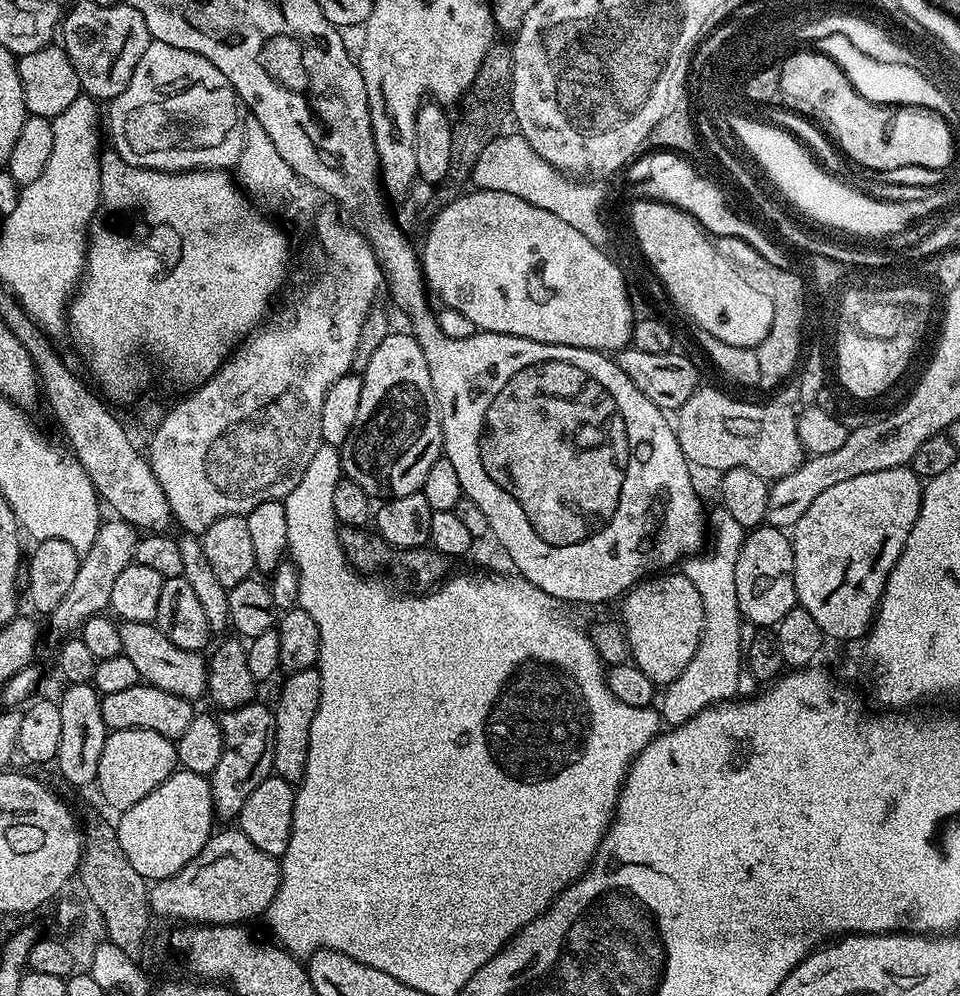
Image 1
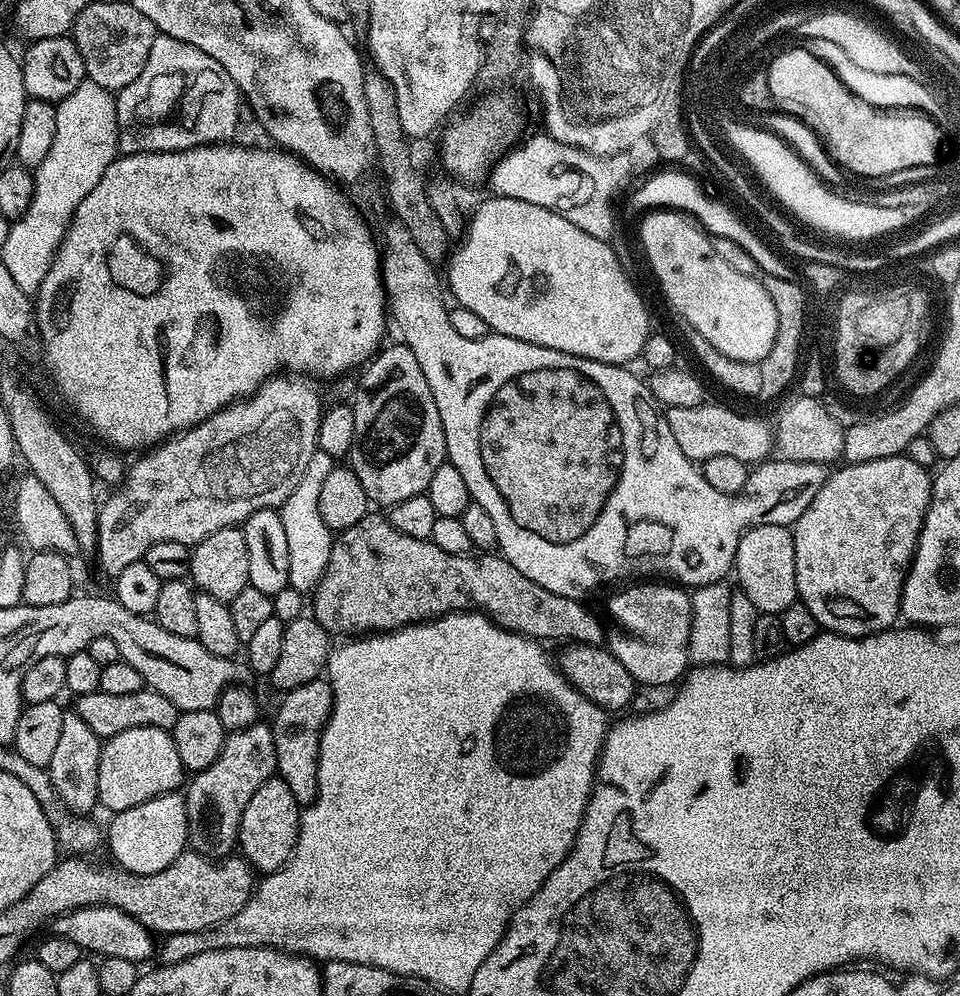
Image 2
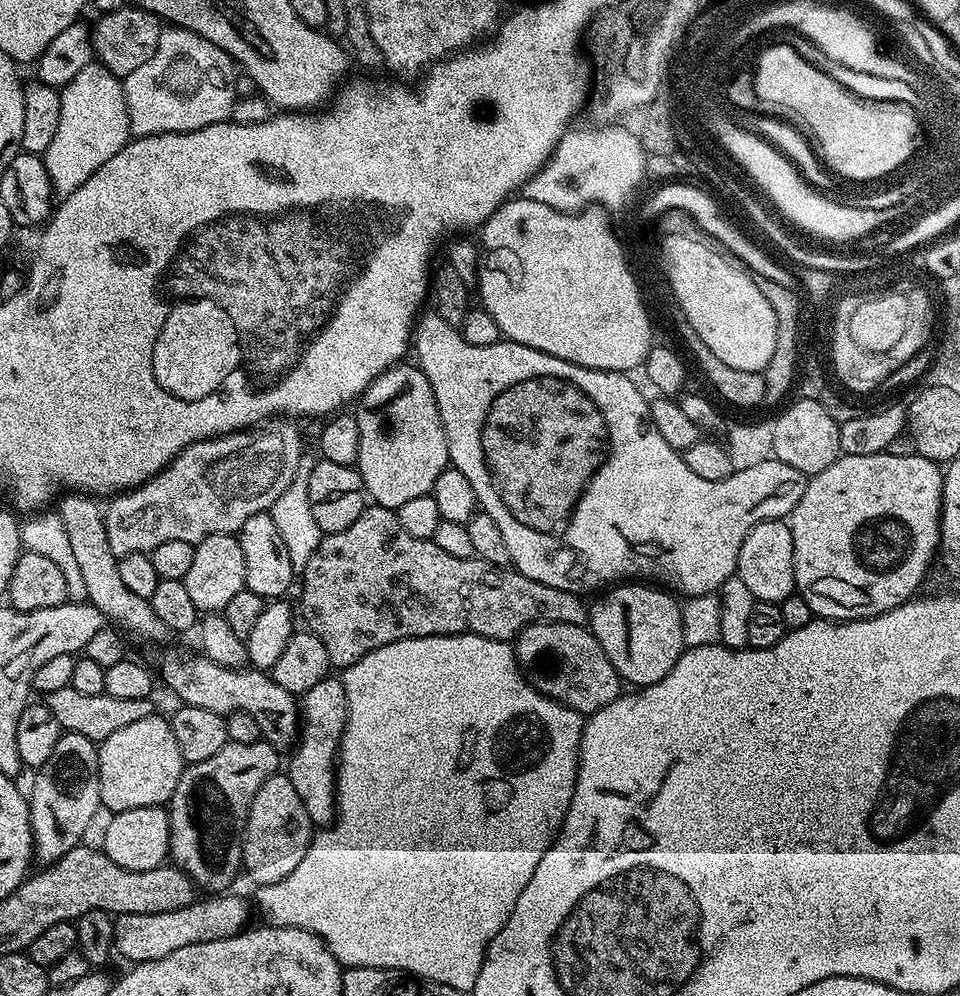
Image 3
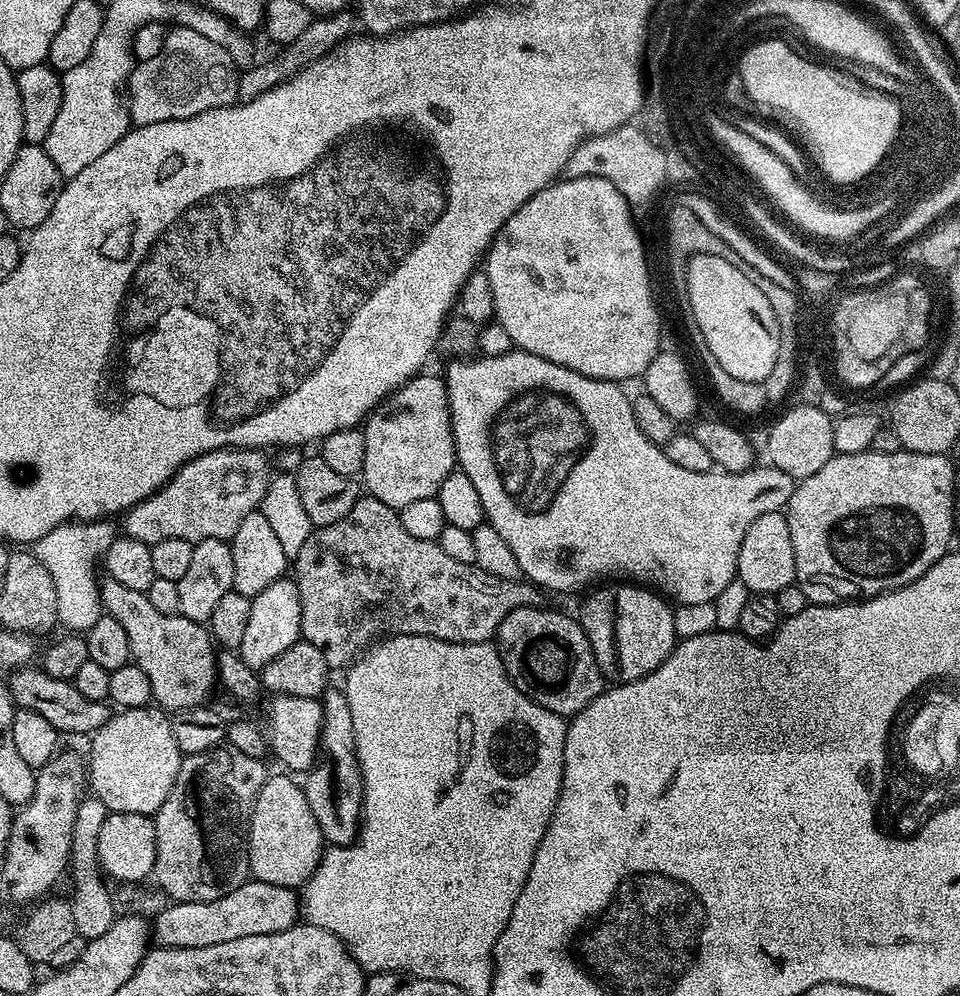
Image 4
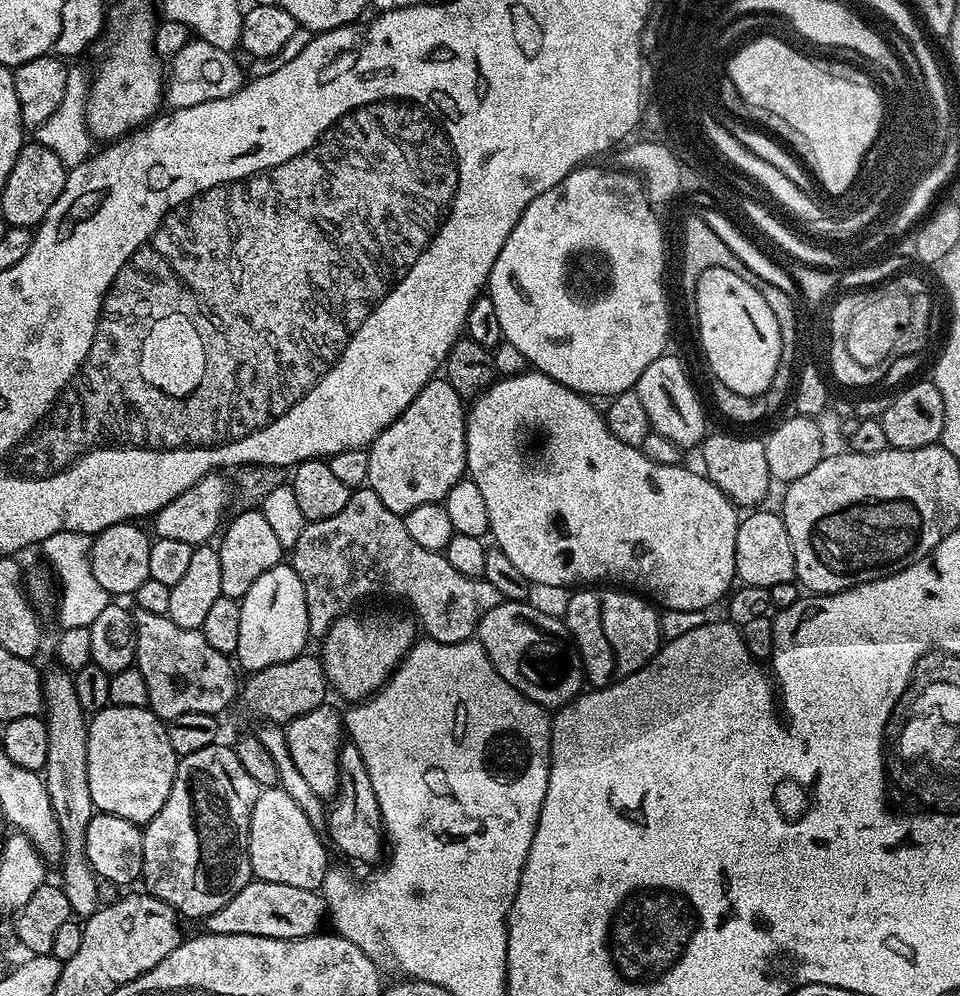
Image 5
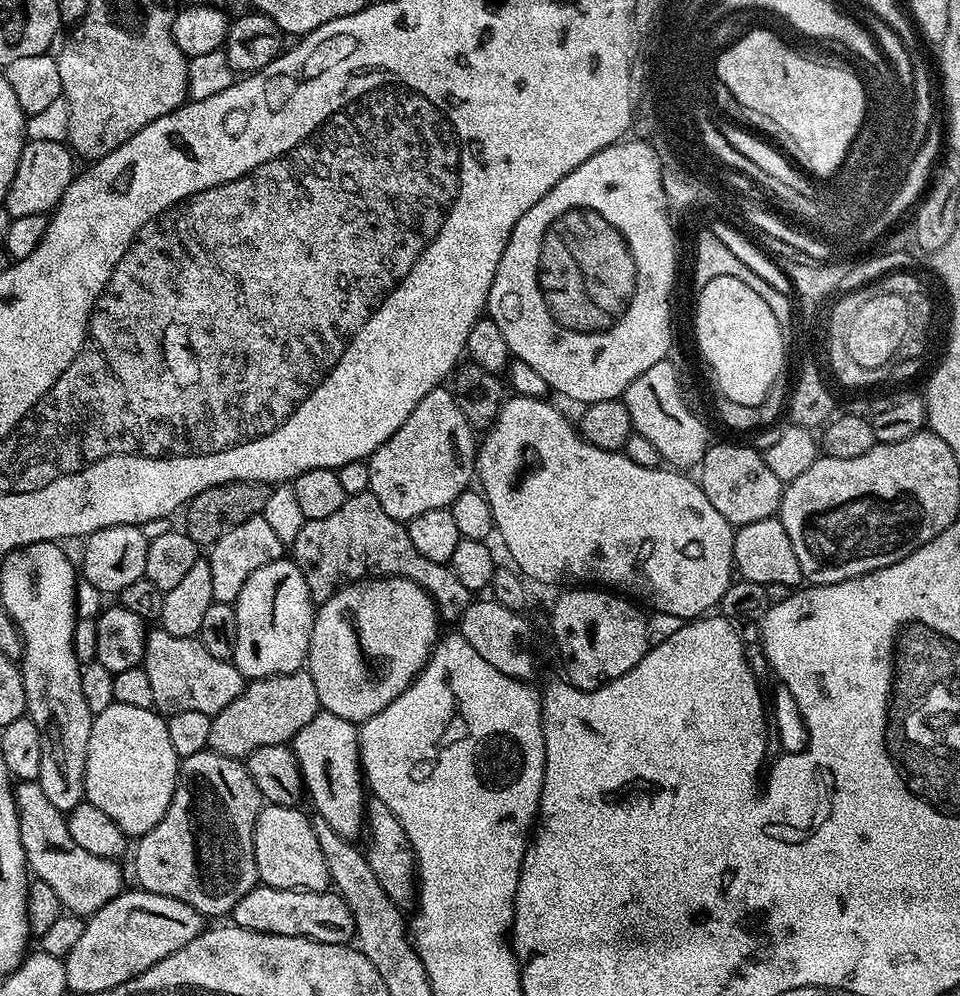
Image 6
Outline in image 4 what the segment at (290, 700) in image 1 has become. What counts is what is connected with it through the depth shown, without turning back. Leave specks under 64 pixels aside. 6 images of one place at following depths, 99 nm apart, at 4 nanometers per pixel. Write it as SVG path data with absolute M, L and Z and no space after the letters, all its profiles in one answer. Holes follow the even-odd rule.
M329 687L320 700L320 706L322 730L318 759L303 777L302 787L325 841L332 846L347 846L355 841L360 831L364 799L364 783L360 777L360 763L354 742L354 717L350 714L350 702L346 694L339 687Z

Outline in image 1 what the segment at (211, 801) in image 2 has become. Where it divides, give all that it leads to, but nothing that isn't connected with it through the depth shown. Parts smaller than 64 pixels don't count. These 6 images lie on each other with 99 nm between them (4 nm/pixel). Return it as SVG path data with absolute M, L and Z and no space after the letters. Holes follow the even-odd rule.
M253 702L241 708L229 708L219 713L220 729L224 739L222 762L214 769L210 777L212 786L212 806L217 817L224 822L237 819L246 806L246 798L250 798L250 790L254 790L272 771L272 755L274 754L274 726L276 717L273 709L261 702Z

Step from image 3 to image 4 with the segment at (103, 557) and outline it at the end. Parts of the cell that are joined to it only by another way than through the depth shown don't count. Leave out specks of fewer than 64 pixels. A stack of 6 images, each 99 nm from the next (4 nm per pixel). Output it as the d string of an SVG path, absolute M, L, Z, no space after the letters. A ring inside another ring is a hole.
M107 578L100 580L100 603L107 615L118 618L119 624L126 626L132 660L150 678L153 701L161 709L175 714L211 701L208 699L212 691L218 688L218 648L204 624L179 614L161 614L151 604L147 592L130 590L122 582Z

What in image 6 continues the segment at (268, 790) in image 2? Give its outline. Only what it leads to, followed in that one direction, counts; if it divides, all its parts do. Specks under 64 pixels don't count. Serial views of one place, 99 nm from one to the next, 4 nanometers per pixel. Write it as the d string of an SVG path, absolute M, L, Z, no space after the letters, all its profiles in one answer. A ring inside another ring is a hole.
M277 804L261 807L256 830L252 833L259 883L282 890L329 891L328 869L315 837L315 828L309 814L300 811L299 807L287 808Z

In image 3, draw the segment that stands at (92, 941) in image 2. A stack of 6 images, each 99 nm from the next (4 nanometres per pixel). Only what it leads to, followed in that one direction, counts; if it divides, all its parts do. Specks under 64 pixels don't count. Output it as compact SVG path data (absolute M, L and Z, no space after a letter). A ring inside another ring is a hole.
M212 894L208 900L197 899L182 910L163 912L162 914L120 914L112 925L114 948L133 965L145 964L166 958L182 946L194 946L204 942L214 942L222 938L237 936L249 927L248 915L254 912L253 905L240 896L232 894Z

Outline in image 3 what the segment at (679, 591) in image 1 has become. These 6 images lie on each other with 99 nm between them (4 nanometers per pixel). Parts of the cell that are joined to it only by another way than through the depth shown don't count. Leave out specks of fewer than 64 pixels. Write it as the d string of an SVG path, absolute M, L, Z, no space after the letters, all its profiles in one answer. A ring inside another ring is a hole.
M624 582L609 587L604 594L596 605L591 605L588 624L602 650L606 650L606 658L614 662L621 681L643 686L666 678L685 649L683 614L677 597L671 591L644 582Z

